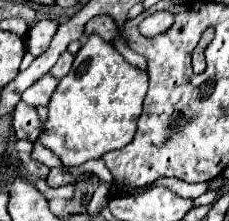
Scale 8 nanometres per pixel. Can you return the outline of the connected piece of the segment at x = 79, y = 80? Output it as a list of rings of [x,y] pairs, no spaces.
[[[91,34],[87,36],[87,42],[77,52],[71,72],[59,82],[57,90],[53,92],[47,104],[49,118],[47,118],[47,126],[39,142],[45,148],[49,148],[53,154],[57,154],[65,166],[79,166],[87,160],[101,158],[103,154],[111,150],[119,150],[133,140],[135,130],[137,130],[137,120],[143,112],[145,96],[147,96],[147,70],[141,70],[129,64],[115,50],[111,42],[105,42],[101,36]]]

